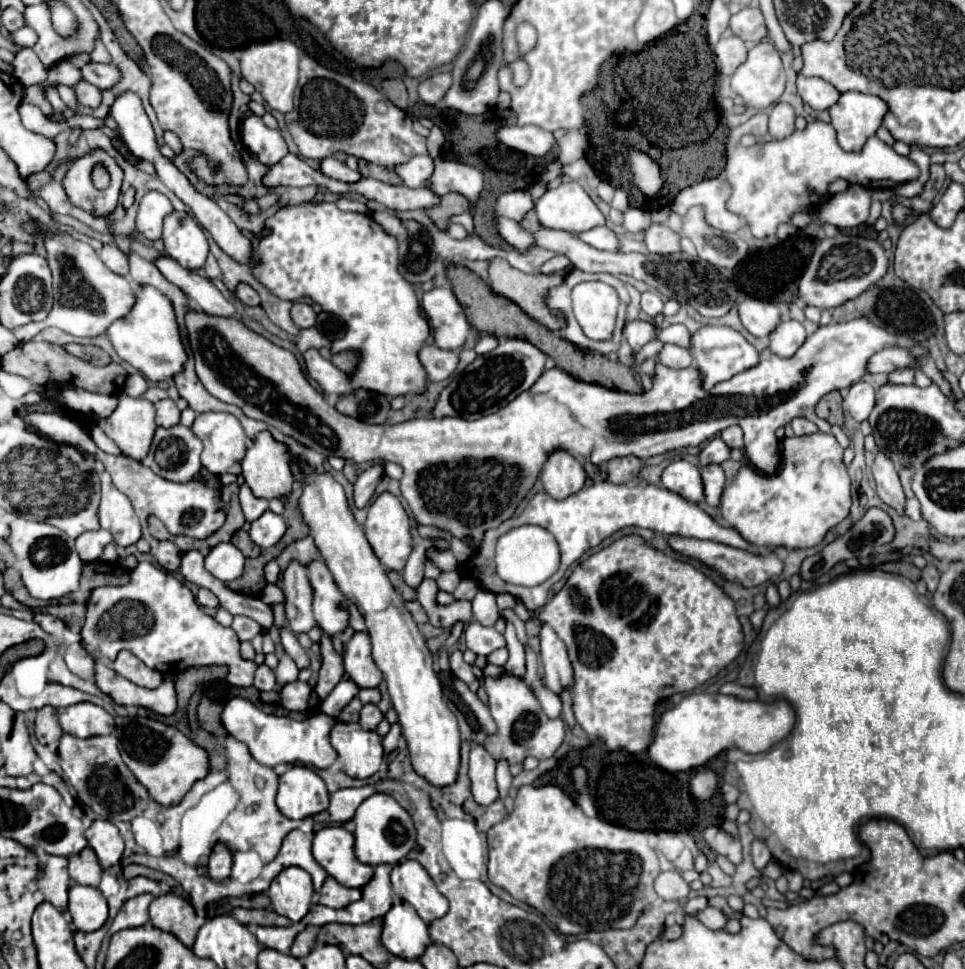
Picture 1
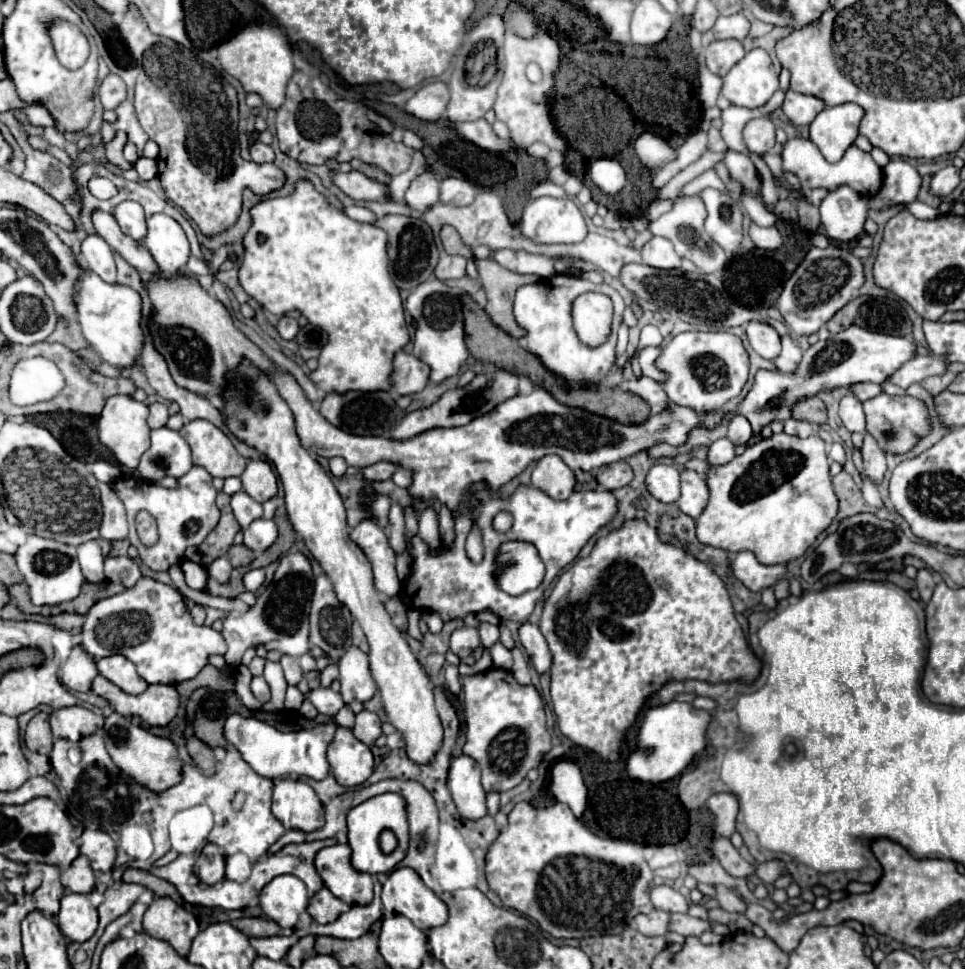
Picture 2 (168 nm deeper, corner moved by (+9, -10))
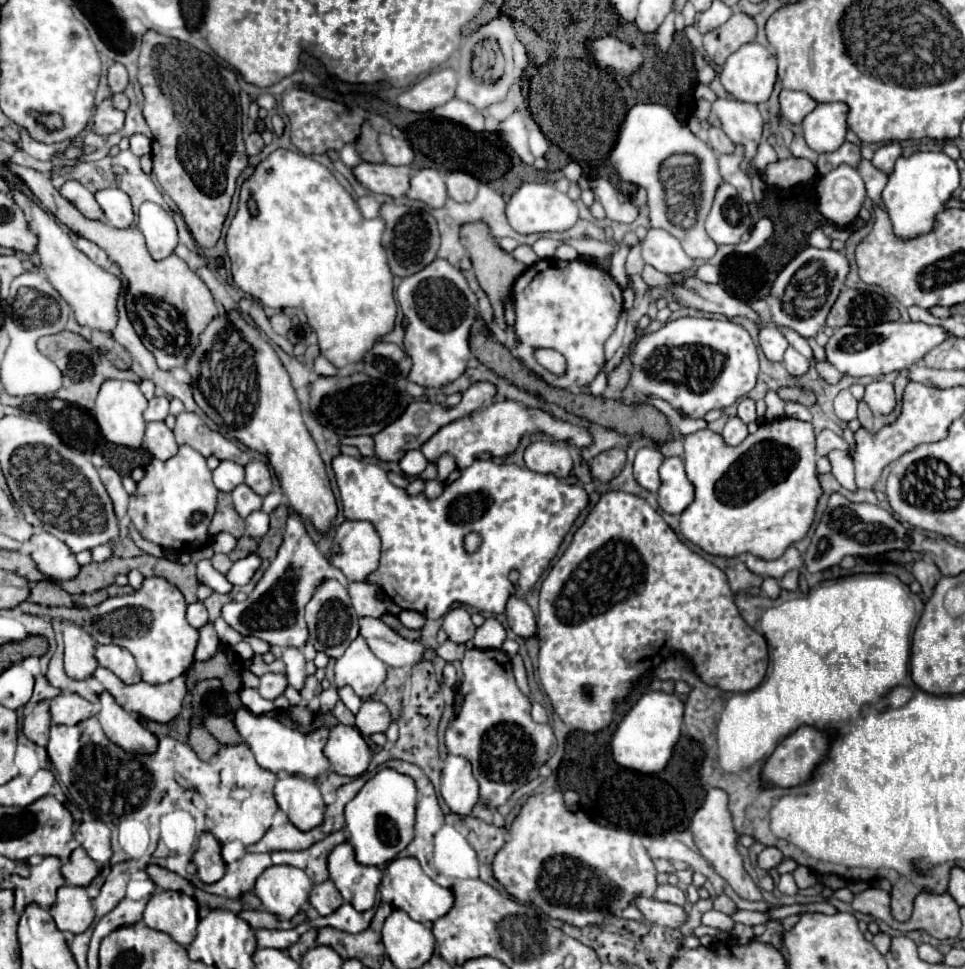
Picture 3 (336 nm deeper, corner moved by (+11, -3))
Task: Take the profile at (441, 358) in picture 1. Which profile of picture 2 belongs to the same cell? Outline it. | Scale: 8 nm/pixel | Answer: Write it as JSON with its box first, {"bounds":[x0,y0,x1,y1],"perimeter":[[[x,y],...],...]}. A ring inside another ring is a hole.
{"bounds":[392,352,430,396],"perimeter":[[[398,352],[394,358],[394,374],[392,374],[392,390],[402,396],[418,394],[426,388],[430,378],[430,366],[418,360],[414,354]]]}

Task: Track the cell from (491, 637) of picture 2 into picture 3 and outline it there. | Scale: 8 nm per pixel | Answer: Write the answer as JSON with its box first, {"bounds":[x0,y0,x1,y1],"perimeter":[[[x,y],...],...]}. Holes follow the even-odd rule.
{"bounds":[472,617,506,649],"perimeter":[[[488,617],[484,625],[476,629],[476,635],[472,641],[480,649],[500,649],[502,643],[506,641],[506,631],[496,617]]]}

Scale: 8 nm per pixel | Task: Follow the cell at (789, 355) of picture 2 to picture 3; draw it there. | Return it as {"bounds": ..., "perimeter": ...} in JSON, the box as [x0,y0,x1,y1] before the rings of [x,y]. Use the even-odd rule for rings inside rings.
{"bounds":[784,347,812,377],"perimeter":[[[788,347],[788,351],[786,351],[786,355],[784,355],[784,367],[786,367],[786,371],[790,373],[790,375],[794,375],[794,377],[800,377],[800,375],[806,375],[808,373],[808,369],[810,369],[810,365],[812,365],[812,361],[808,359],[808,357],[804,357],[804,355],[800,355],[794,347]]]}

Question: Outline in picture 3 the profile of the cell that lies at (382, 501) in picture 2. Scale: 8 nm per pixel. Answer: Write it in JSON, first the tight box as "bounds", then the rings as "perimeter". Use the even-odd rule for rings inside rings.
{"bounds":[332,455,588,619],"perimeter":[[[338,455],[332,459],[332,469],[340,489],[342,511],[348,521],[364,519],[374,525],[382,541],[380,567],[366,577],[366,581],[376,583],[400,609],[412,609],[422,613],[426,619],[438,619],[448,613],[454,601],[476,607],[482,613],[504,613],[504,603],[508,595],[526,595],[530,587],[546,571],[550,559],[556,555],[564,535],[588,505],[588,495],[578,485],[568,485],[554,475],[540,475],[528,471],[526,467],[494,463],[492,459],[476,459],[470,467],[462,471],[454,483],[450,483],[444,493],[436,499],[428,499],[424,493],[408,495],[406,489],[394,487],[386,471],[380,465],[364,463],[360,459]],[[474,531],[482,537],[482,543],[474,553],[464,549],[464,537]],[[516,569],[520,573],[518,591],[508,581],[508,573]]]}

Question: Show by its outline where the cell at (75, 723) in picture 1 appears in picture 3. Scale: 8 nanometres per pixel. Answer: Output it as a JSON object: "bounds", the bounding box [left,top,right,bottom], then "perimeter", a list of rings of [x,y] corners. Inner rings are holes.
{"bounds":[50,693,96,725],"perimeter":[[[60,693],[50,701],[50,715],[52,723],[58,725],[76,725],[84,719],[90,719],[96,715],[96,705],[80,697],[78,693]]]}

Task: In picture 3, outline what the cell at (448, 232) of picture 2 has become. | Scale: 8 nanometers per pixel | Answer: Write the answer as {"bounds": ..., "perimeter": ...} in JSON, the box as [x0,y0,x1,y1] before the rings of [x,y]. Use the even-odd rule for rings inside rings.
{"bounds":[460,221,526,329],"perimeter":[[[474,221],[474,223],[464,223],[460,227],[460,241],[466,247],[476,279],[480,283],[480,287],[486,291],[490,305],[494,309],[494,321],[498,323],[498,327],[506,329],[506,321],[504,321],[504,297],[510,293],[512,283],[524,273],[526,265],[518,263],[510,253],[506,253],[504,249],[500,249],[500,245],[496,243],[496,239],[490,235],[490,229],[484,221]]]}

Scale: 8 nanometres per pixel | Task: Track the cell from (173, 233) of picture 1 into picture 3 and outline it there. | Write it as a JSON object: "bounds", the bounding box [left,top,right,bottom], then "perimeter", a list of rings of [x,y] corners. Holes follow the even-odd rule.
{"bounds":[138,203,178,259],"perimeter":[[[142,203],[138,211],[138,229],[146,237],[146,247],[154,259],[168,257],[178,245],[176,223],[168,211],[156,203]]]}

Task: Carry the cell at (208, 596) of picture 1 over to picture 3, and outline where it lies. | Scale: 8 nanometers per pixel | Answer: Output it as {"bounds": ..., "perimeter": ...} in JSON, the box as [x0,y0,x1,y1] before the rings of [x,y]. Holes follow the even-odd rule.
{"bounds":[186,603,208,627],"perimeter":[[[192,603],[188,605],[188,611],[186,611],[186,619],[192,627],[202,627],[204,623],[208,623],[208,611],[204,607],[204,603]]]}

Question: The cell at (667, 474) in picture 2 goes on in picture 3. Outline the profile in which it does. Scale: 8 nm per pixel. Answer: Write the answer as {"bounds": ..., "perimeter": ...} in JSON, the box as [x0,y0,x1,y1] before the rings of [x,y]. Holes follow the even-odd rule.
{"bounds":[634,447,664,493],"perimeter":[[[642,447],[634,459],[634,479],[644,489],[656,493],[660,487],[658,467],[664,461],[664,455],[656,447]]]}

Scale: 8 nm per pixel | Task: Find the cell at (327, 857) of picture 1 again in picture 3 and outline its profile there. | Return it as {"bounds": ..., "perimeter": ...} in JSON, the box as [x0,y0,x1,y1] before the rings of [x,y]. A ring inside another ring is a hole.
{"bounds":[328,841,382,911],"perimeter":[[[348,841],[334,847],[328,857],[328,871],[344,901],[350,903],[356,911],[368,911],[374,907],[382,871],[378,867],[358,863]]]}

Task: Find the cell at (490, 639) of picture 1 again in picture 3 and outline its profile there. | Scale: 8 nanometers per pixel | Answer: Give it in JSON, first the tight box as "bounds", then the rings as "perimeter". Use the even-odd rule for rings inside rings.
{"bounds":[444,607,474,643],"perimeter":[[[454,607],[444,615],[444,631],[448,633],[448,639],[454,643],[466,643],[474,637],[474,623],[470,619],[470,613],[464,607]]]}

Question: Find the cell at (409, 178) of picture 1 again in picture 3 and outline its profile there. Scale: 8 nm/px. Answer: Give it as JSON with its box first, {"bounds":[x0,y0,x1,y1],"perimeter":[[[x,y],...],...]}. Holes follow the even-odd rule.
{"bounds":[408,169,446,209],"perimeter":[[[420,169],[410,181],[408,197],[438,209],[446,203],[446,183],[436,169]]]}

